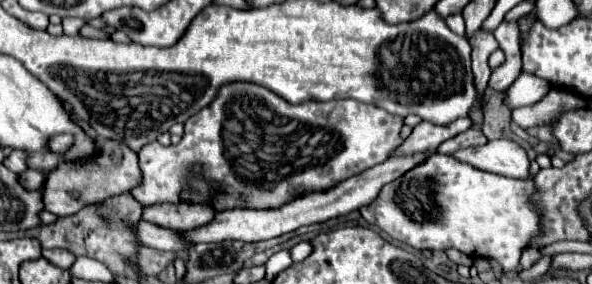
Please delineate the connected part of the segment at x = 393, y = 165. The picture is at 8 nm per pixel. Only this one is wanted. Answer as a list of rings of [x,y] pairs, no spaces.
[[[415,153],[411,157],[391,157],[387,159],[383,165],[371,167],[355,177],[349,177],[345,181],[341,181],[335,189],[331,189],[331,193],[311,193],[311,197],[299,197],[299,201],[289,201],[283,207],[277,209],[227,209],[227,211],[217,211],[213,221],[183,233],[183,239],[189,245],[199,245],[199,243],[221,243],[221,241],[245,241],[245,243],[257,243],[257,241],[265,241],[265,239],[273,239],[285,233],[291,233],[303,225],[313,225],[313,223],[323,223],[327,219],[333,217],[341,217],[341,215],[349,215],[353,211],[359,211],[361,207],[371,205],[371,201],[375,201],[375,197],[379,195],[381,187],[403,177],[407,171],[411,171],[413,167],[421,165],[431,153]]]

